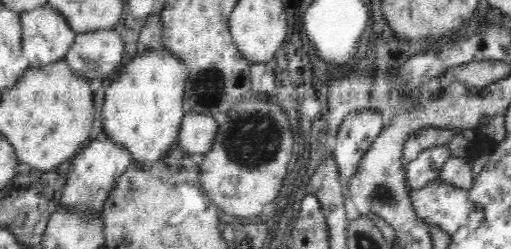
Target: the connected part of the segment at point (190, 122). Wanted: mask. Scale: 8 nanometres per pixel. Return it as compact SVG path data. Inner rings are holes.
M188 112L182 122L178 145L190 154L208 154L214 146L218 124L212 116Z

